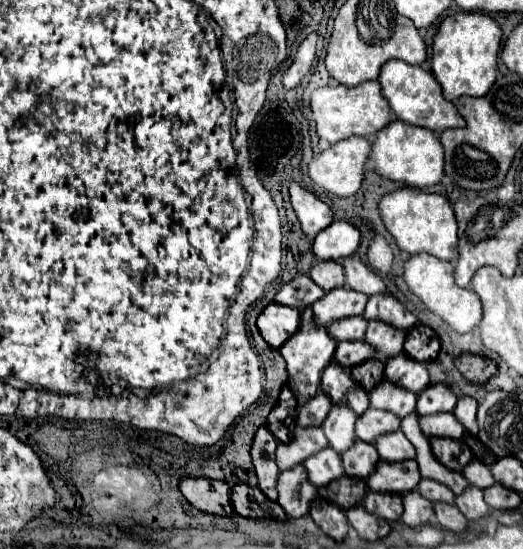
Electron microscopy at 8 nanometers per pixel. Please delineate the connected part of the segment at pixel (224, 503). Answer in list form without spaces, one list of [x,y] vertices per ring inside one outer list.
[[[184,478],[180,482],[184,498],[202,512],[216,516],[232,516],[234,508],[230,502],[230,486],[220,480],[208,478]]]

